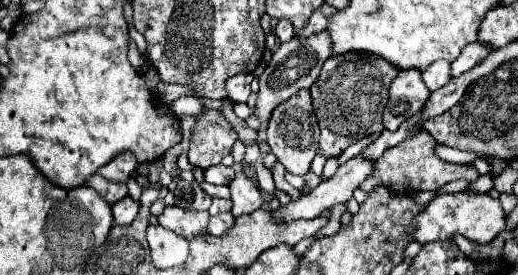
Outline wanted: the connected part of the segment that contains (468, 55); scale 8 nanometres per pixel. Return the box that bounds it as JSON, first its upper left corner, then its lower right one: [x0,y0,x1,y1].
[451,43,491,77]

